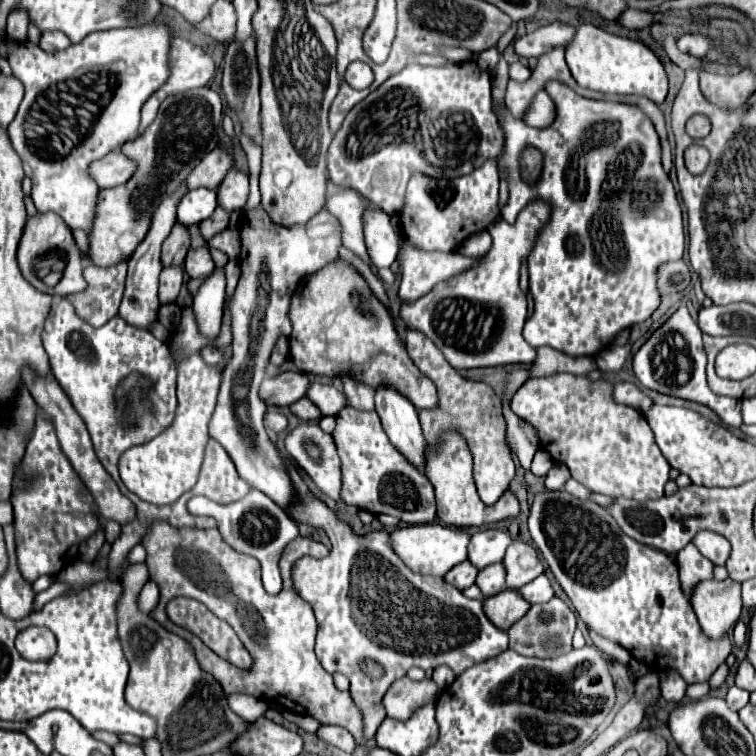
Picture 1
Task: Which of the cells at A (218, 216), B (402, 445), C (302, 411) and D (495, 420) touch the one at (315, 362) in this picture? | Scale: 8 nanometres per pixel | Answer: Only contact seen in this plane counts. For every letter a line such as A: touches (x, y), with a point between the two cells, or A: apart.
A: apart
B: touches (401, 395)
C: apart
D: touches (424, 374)

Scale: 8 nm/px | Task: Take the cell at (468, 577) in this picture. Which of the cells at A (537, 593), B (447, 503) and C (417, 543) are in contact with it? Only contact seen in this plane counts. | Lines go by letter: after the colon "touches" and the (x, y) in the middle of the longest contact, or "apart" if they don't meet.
A: apart
B: apart
C: touches (453, 566)

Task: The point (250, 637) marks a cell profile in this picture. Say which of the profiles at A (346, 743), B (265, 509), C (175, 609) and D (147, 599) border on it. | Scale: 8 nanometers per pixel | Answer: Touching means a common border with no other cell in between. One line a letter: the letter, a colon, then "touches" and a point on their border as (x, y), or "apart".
A: touches (344, 728)
B: touches (259, 562)
C: touches (201, 639)
D: touches (158, 593)

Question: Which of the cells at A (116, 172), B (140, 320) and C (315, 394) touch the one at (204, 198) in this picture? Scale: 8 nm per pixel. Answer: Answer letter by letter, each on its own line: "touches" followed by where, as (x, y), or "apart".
A: apart
B: touches (176, 205)
C: apart

